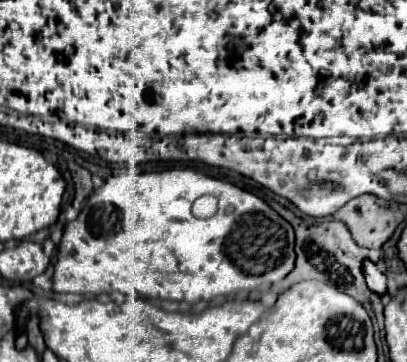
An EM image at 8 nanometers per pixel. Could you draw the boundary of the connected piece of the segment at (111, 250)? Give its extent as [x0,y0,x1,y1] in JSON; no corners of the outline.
[52,170,294,304]

